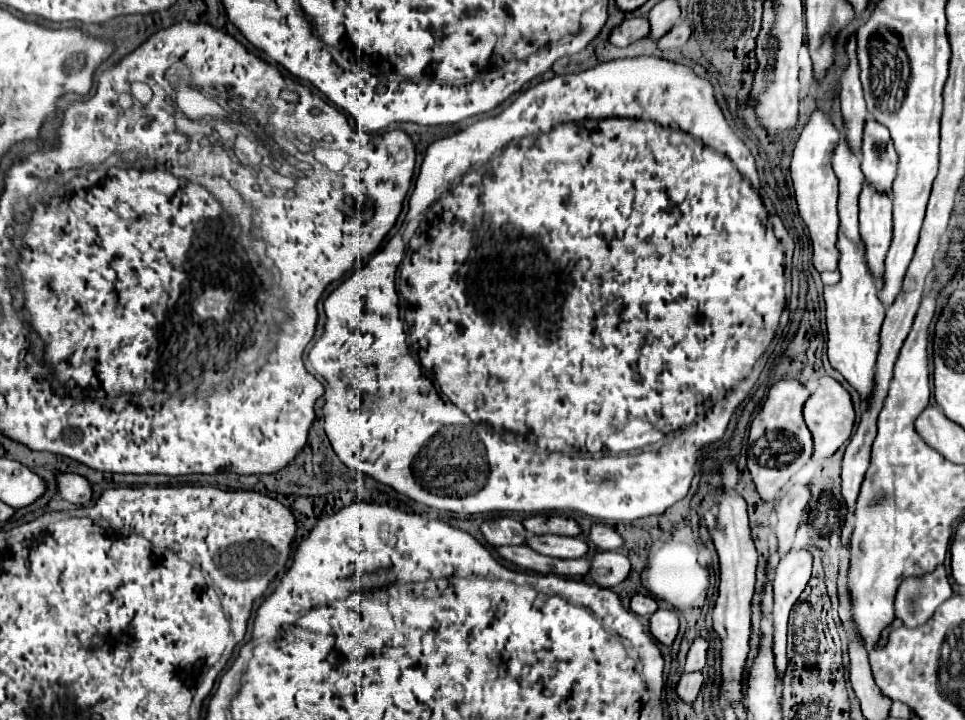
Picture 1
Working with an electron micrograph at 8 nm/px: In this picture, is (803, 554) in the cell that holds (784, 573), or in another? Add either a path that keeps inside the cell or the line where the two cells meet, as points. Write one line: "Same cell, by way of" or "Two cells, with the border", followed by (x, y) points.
Same cell, by way of (795, 563)

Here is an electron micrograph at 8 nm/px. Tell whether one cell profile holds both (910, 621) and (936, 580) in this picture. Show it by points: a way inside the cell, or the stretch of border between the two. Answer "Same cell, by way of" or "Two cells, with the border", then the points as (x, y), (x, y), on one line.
Same cell, by way of (917, 599)

